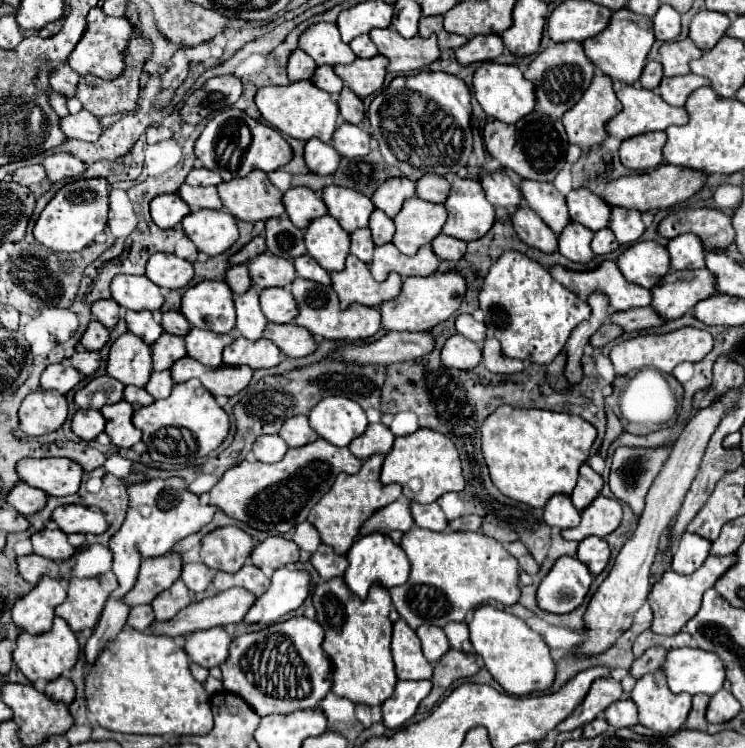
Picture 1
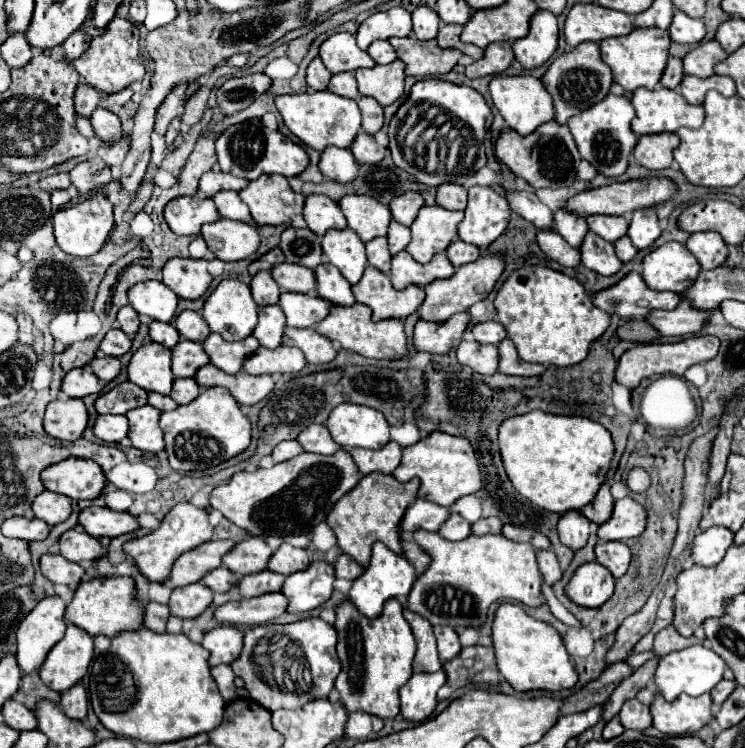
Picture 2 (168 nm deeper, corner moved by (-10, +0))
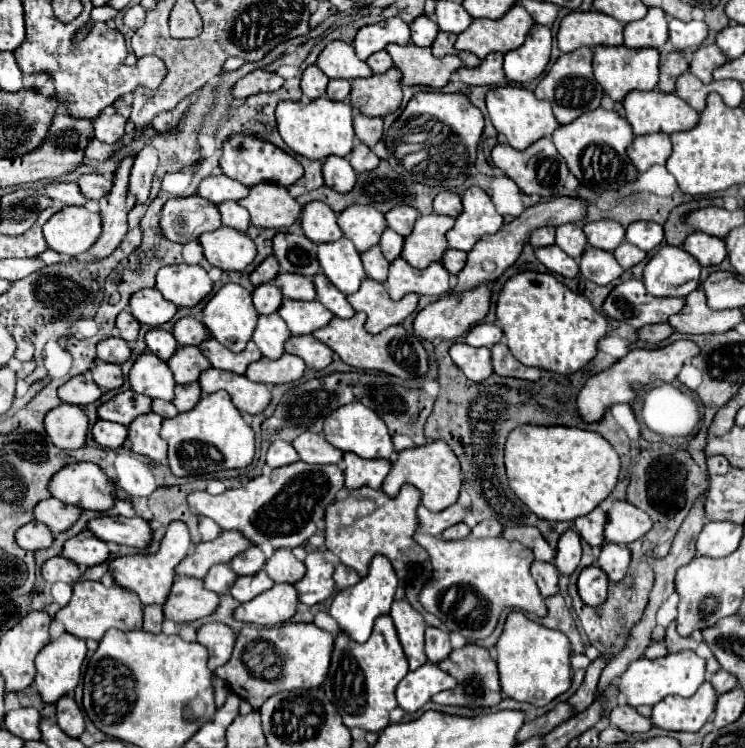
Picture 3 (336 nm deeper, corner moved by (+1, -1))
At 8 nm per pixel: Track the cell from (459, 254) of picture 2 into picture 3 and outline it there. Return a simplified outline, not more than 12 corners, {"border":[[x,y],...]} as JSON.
{"border":[[447,250],[443,266],[449,274],[459,274],[465,268],[467,254]]}

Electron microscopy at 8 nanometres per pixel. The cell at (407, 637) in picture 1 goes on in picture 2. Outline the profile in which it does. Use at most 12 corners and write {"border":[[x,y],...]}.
{"border":[[404,609],[416,639],[412,671],[440,671],[432,625]]}

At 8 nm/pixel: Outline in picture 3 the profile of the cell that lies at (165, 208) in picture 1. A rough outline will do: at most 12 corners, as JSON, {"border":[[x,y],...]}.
{"border":[[193,194],[163,206],[161,228],[187,244],[221,228],[221,214]]}

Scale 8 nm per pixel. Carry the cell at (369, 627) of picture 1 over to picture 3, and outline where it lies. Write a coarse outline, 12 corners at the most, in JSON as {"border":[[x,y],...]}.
{"border":[[393,620],[337,636],[323,690],[349,730],[381,732],[407,676]]}

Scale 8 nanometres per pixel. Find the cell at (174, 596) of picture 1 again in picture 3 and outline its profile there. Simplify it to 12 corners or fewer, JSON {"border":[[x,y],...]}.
{"border":[[177,578],[165,618],[193,622],[213,614],[219,596],[199,578]]}

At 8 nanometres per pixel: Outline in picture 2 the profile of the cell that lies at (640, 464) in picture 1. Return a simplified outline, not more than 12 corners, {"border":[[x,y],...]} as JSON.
{"border":[[630,469],[626,477],[628,489],[634,493],[648,491],[648,471]]}

